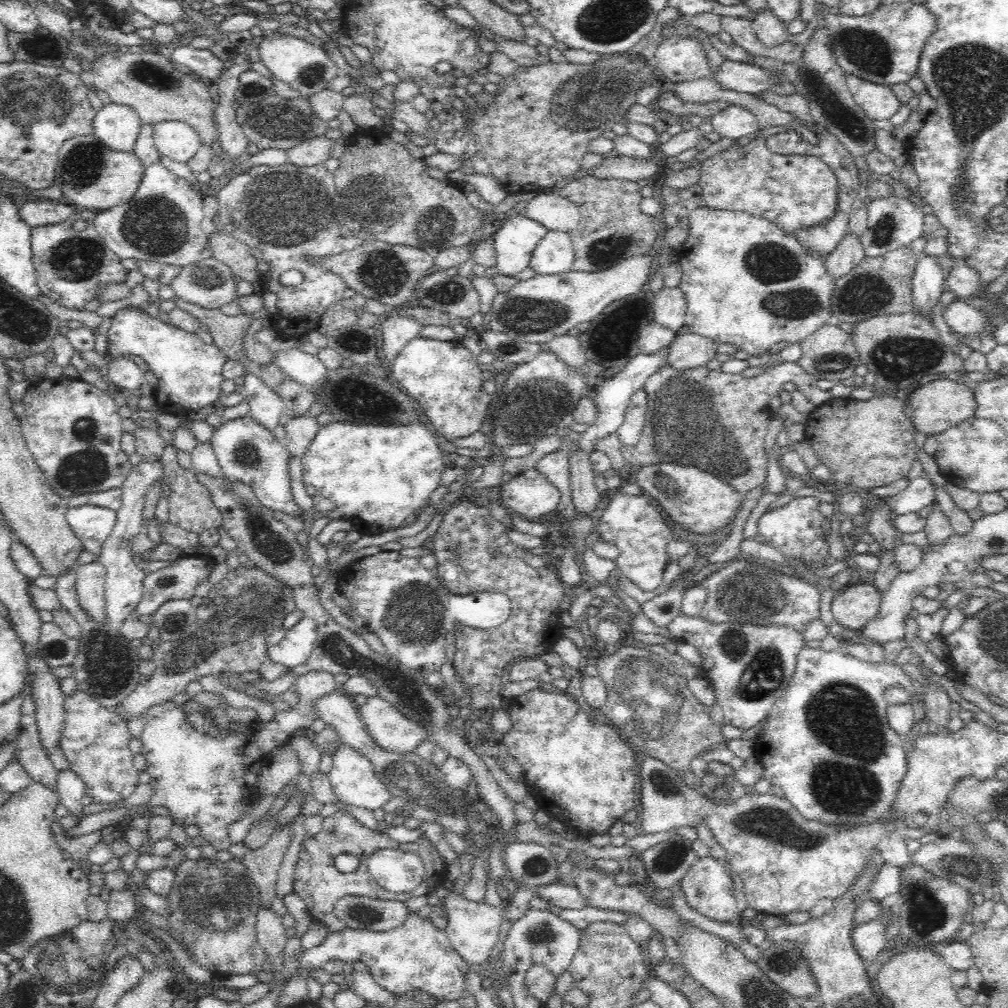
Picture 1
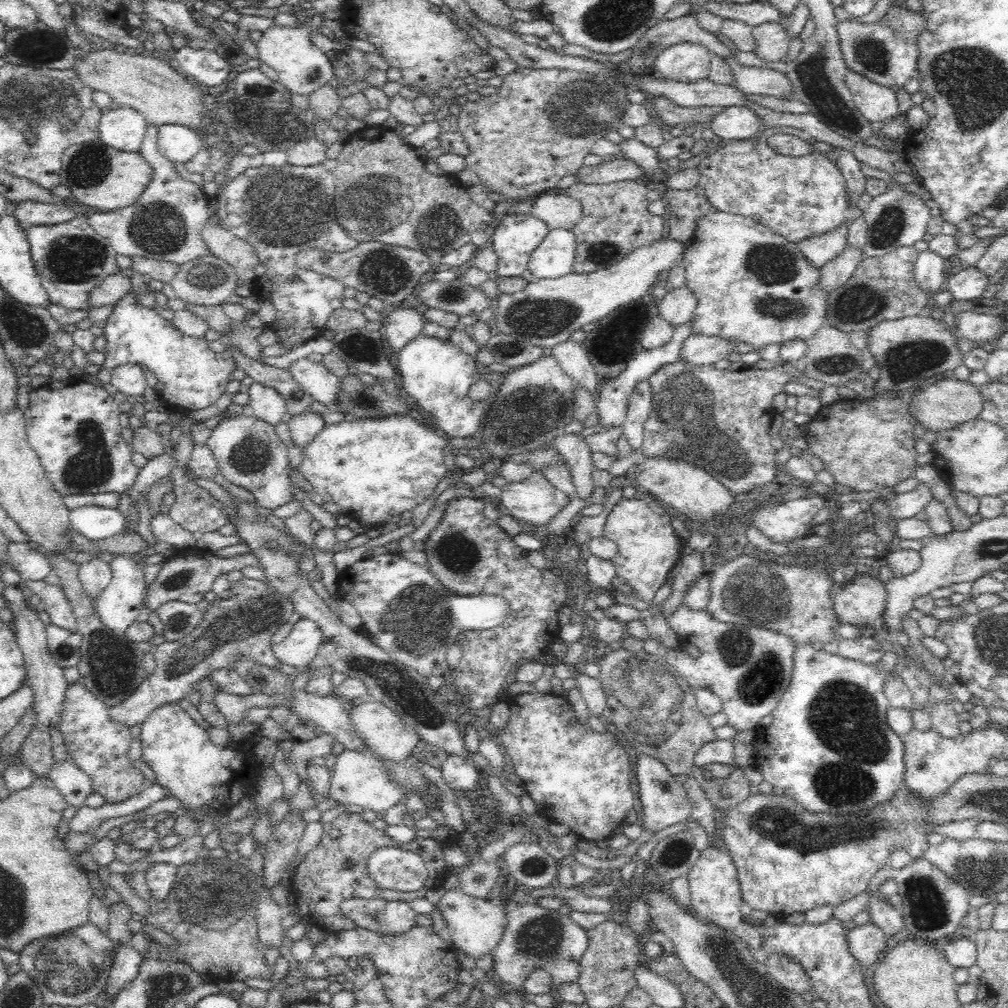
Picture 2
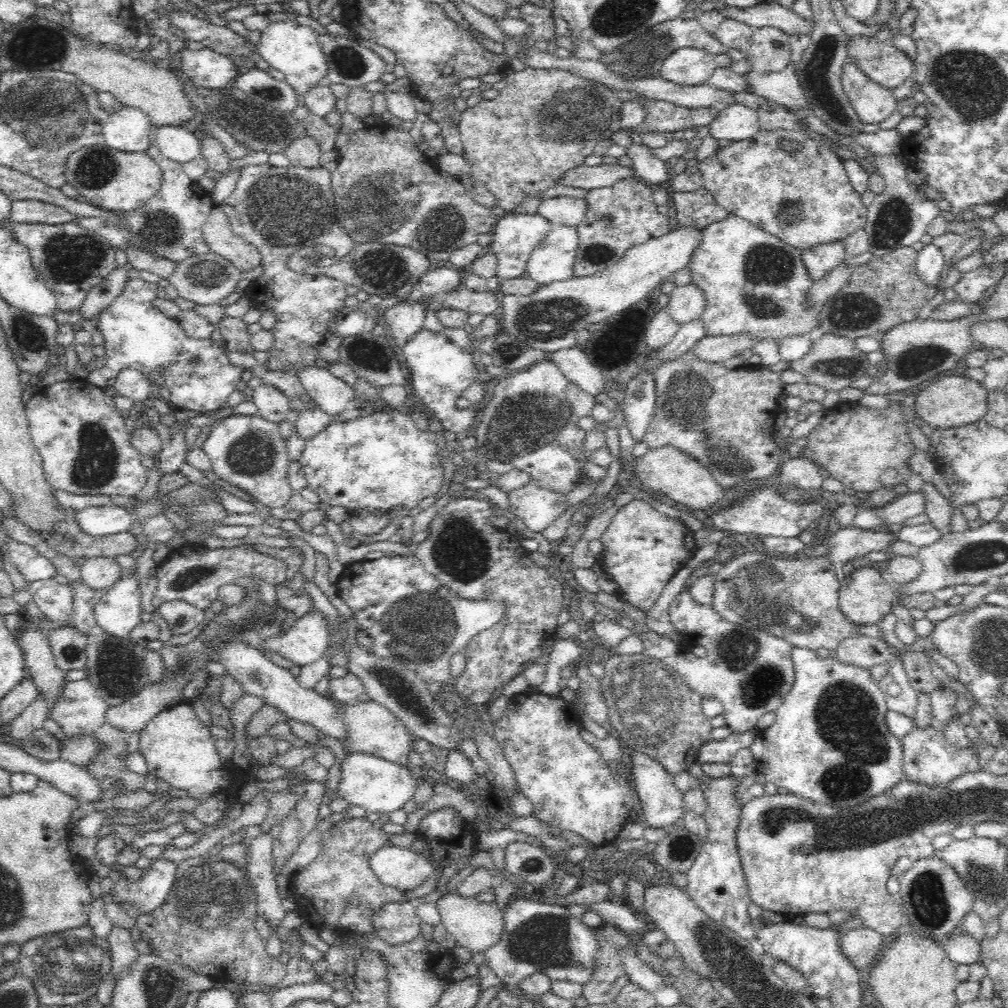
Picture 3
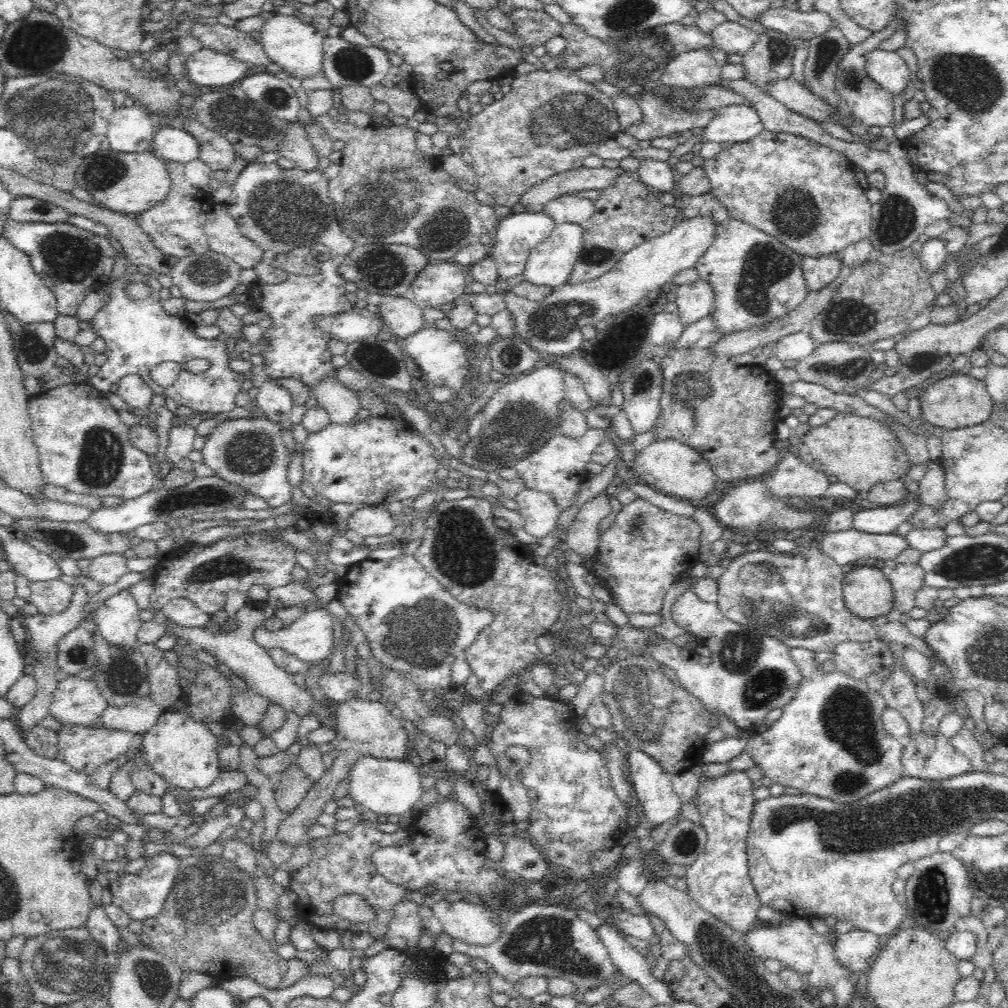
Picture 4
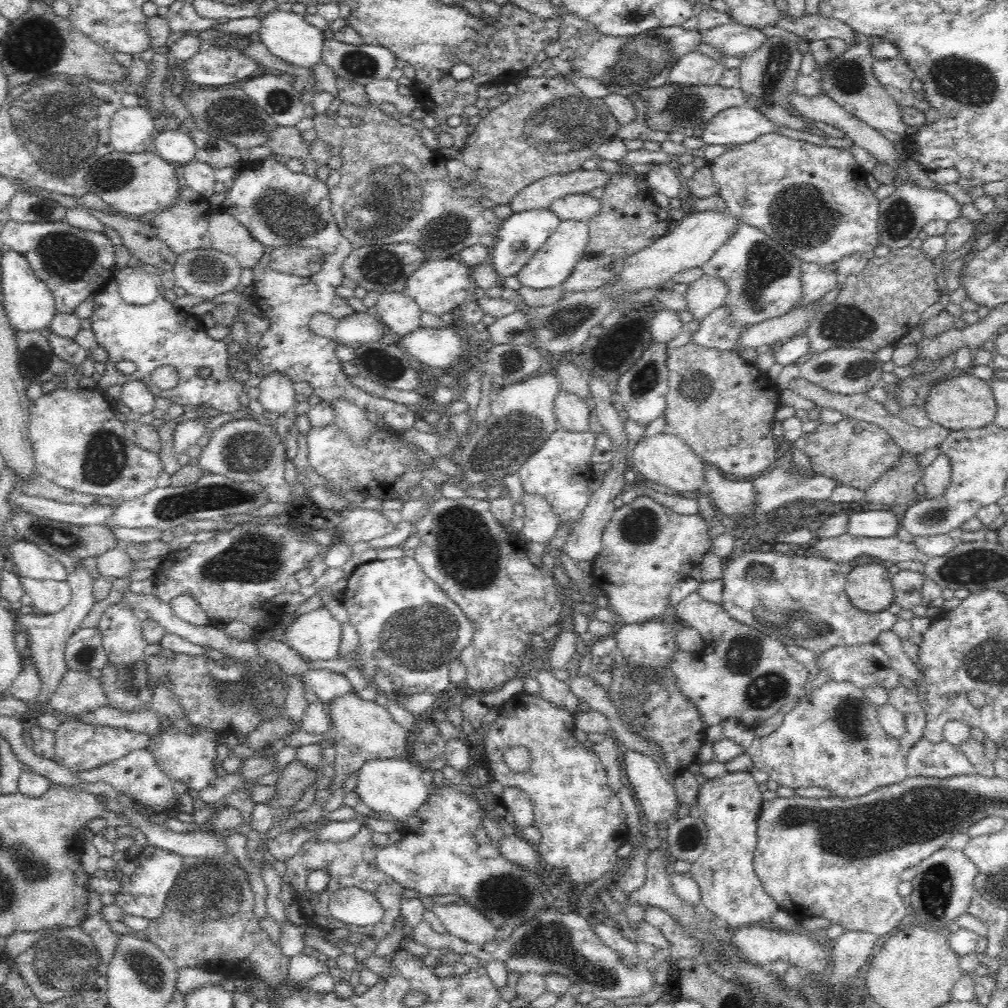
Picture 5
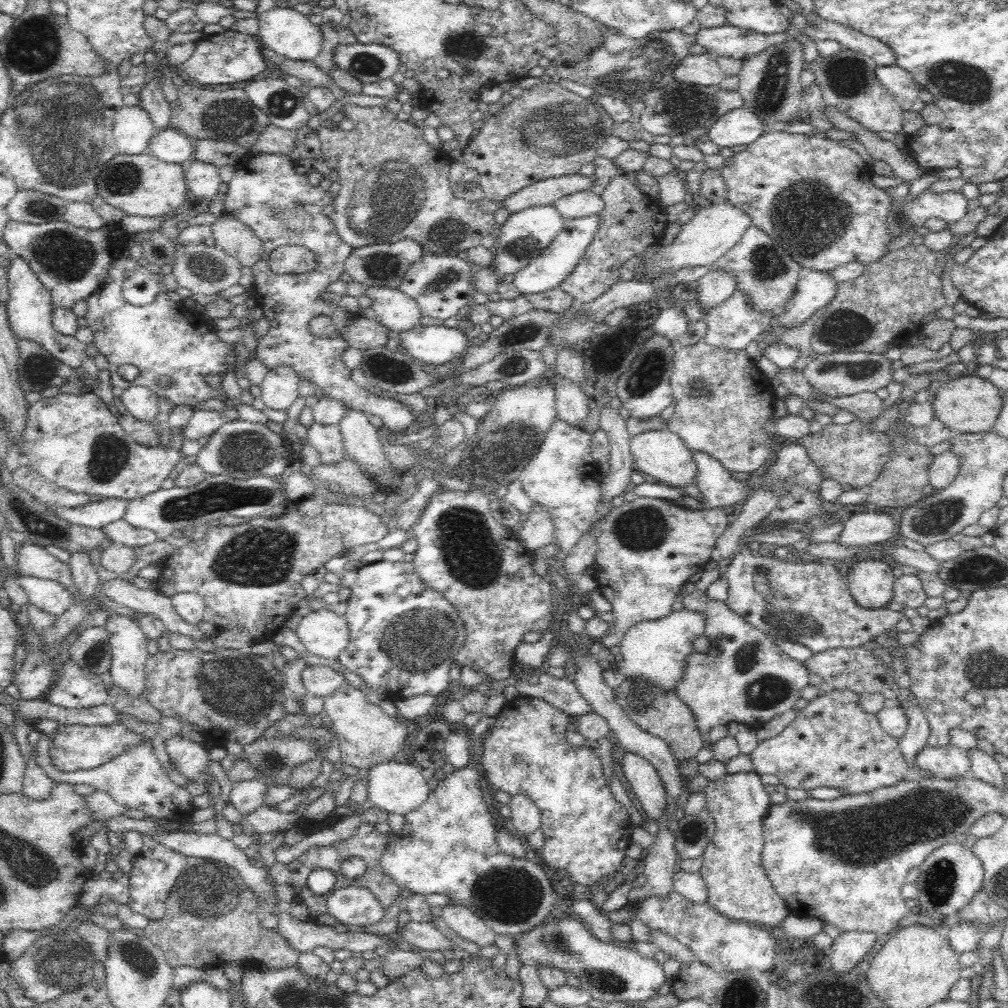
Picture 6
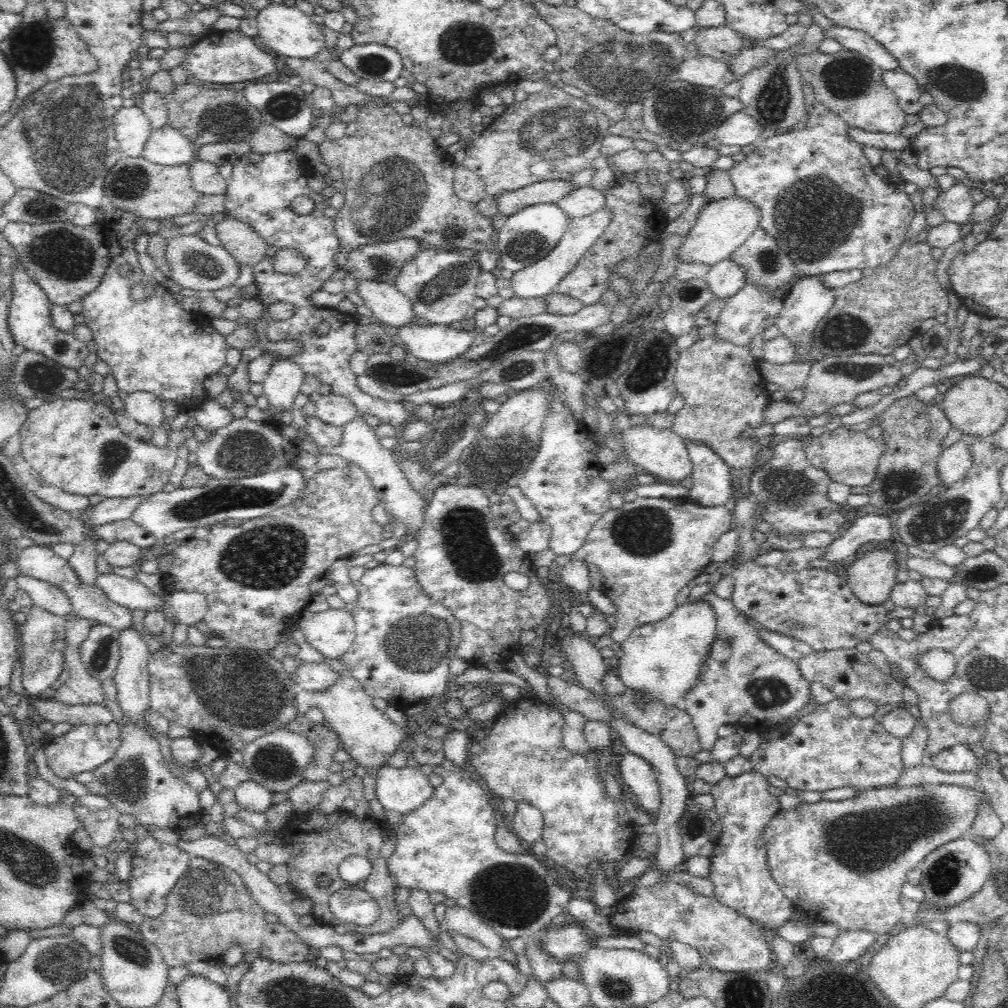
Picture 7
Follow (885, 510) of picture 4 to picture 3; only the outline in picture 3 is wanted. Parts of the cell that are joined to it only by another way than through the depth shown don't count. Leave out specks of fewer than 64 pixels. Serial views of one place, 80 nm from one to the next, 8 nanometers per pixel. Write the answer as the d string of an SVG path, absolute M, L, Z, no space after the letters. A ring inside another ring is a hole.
M922 492L901 495L886 507L859 510L853 527L860 530L880 532L884 528L898 529L902 522L925 513L925 498Z

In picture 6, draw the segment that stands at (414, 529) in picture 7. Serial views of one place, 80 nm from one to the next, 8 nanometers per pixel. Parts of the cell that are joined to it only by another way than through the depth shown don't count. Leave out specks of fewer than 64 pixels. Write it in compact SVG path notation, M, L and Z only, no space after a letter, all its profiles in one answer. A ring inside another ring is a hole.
M348 409L346 416L339 422L341 426L342 444L344 458L350 459L366 471L375 480L380 492L389 495L398 494L399 486L402 484L402 476L405 474L396 469L388 460L380 436L376 433L377 428L368 421L368 415L354 409Z

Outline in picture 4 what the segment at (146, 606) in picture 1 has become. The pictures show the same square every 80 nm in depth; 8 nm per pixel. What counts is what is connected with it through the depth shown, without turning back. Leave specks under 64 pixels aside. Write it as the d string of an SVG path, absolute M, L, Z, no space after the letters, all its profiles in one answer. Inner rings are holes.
M274 528L266 533L245 531L210 545L188 544L165 552L153 571L154 592L149 599L149 605L156 610L163 608L171 600L184 597L211 616L225 611L228 594L232 591L241 592L248 597L253 585L262 586L268 593L290 585L300 550L284 538L278 537L277 532L280 531Z

